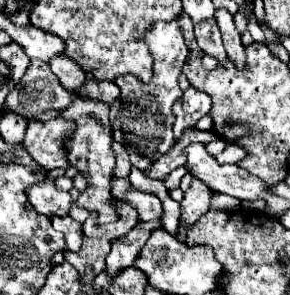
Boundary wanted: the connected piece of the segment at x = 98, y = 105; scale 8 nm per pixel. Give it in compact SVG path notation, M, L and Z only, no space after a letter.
M75 97L71 107L65 109L61 115L67 117L67 119L77 121L77 131L71 135L71 141L67 143L67 149L69 149L69 165L87 175L87 189L79 195L79 205L89 209L89 211L97 211L101 225L117 221L117 213L111 207L111 203L115 203L117 199L111 193L115 153L111 149L111 145L113 145L113 127L111 127L111 121L109 121L109 105L101 103L101 101L93 101L93 99Z

